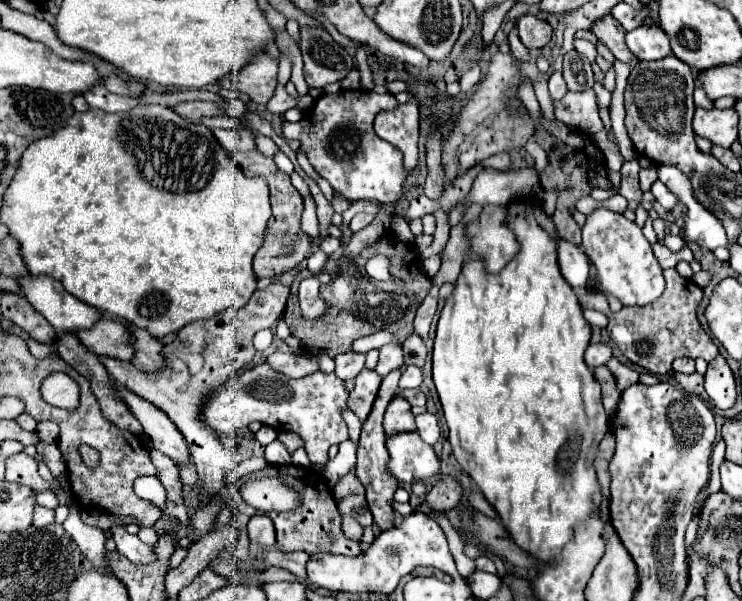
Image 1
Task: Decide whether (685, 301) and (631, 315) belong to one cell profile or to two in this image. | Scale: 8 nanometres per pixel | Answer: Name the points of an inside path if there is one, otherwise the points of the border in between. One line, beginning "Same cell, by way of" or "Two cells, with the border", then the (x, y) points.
Same cell, by way of (674, 301), (658, 309)

